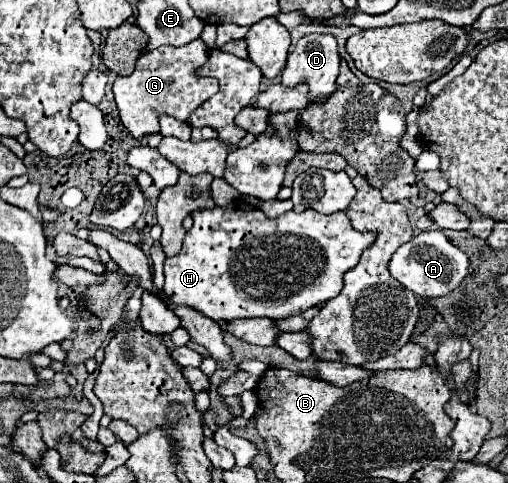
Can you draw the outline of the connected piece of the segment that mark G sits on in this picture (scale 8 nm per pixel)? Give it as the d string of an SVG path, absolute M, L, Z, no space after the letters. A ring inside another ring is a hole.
M201 39L191 41L185 47L161 47L147 51L139 57L137 67L127 77L117 77L113 83L115 103L125 129L135 137L143 137L159 131L159 115L171 115L179 121L187 121L189 115L217 93L219 85L215 77L201 77L197 71L209 59L209 49Z

